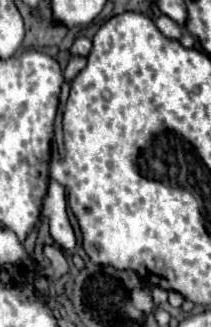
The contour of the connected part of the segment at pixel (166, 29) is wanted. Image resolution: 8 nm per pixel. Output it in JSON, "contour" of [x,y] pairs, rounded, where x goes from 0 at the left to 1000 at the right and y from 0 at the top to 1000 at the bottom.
{"contour":[[[754,49],[754,55],[735,61],[735,73],[744,73],[744,86],[763,92],[763,104],[791,110],[791,116],[810,116],[810,122],[848,122],[858,104],[867,104],[867,92],[858,92],[810,55],[791,55],[791,49]]]}

